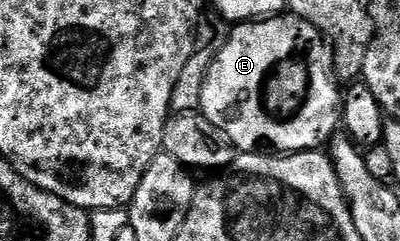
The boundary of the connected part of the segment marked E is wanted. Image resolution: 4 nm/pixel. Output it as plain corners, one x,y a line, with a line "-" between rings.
276,16
274,18
264,18
258,22
245,22
236,25
232,30
235,31
228,36
227,43
219,50
219,55
216,53
212,57
211,66
207,70
201,100
197,103
201,113
210,122
217,124
217,128
221,128
221,132
225,132
225,136
229,136
229,140
235,145
236,151
239,152
255,152
260,148
270,148
275,152
302,152
326,147
331,139
336,137
337,131
340,129
343,121
342,108
345,97
344,91
335,77
335,56
328,39
321,36
320,31
316,30
313,24
309,24
303,18
294,16

